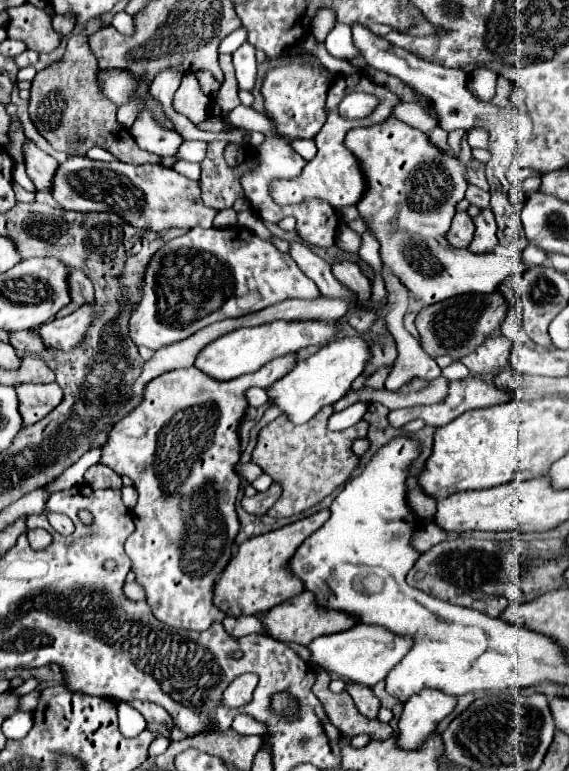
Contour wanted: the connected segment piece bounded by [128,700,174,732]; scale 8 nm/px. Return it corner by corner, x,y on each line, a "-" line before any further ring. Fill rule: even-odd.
140,700
128,702
128,704
130,704
130,706
134,706
134,708
144,716
144,720
148,722
148,726
150,726
150,724
166,724
166,726
168,726
168,730
172,732
172,728
174,728
172,718
170,718
170,714
168,714
162,706
152,704
152,702
140,702

